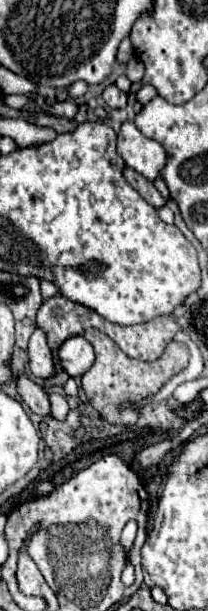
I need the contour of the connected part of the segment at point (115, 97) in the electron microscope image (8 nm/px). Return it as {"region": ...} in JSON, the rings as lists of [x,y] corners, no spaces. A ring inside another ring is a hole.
{"region":[[[115,83],[107,85],[105,91],[101,93],[101,97],[105,99],[105,103],[107,103],[109,107],[117,107],[117,109],[121,109],[121,107],[127,105],[127,93],[123,93],[121,89],[117,89]]]}

